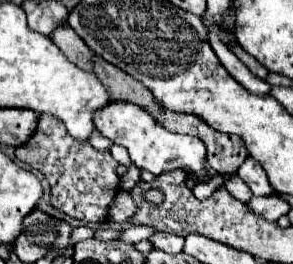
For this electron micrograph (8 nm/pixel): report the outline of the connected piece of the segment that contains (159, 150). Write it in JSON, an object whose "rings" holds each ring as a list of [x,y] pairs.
{"rings":[[[110,102],[106,108],[96,112],[94,124],[102,132],[102,136],[110,138],[114,144],[128,148],[132,164],[136,164],[142,170],[148,170],[158,176],[168,170],[180,168],[198,180],[208,178],[206,148],[204,148],[202,140],[196,136],[184,136],[184,134],[164,130],[144,108],[140,108],[132,102]]]}

